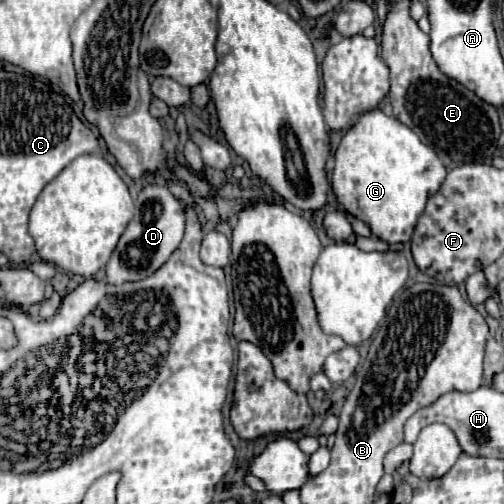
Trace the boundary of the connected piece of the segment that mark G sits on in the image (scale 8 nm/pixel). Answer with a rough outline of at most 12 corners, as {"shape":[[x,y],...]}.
{"shape":[[373,109],[343,135],[331,189],[385,243],[411,239],[447,169]]}

